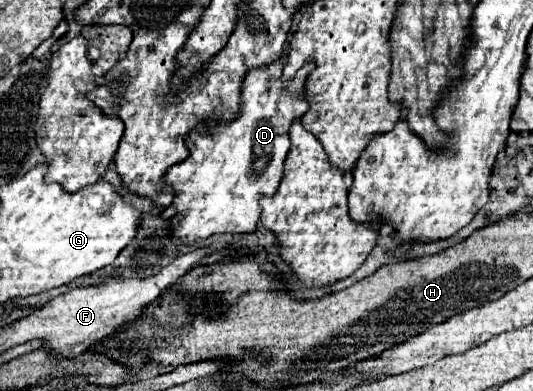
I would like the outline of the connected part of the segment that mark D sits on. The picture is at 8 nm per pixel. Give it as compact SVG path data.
M286 54L260 70L252 70L244 78L242 86L242 112L236 120L228 124L220 124L214 128L214 134L208 134L206 124L198 124L194 132L190 132L186 140L188 158L176 166L172 166L164 174L164 186L172 188L176 214L172 216L172 236L174 244L196 244L212 234L248 234L256 230L258 218L260 218L260 198L272 196L276 192L276 186L282 180L282 164L286 160L286 154L290 150L290 126L296 118L302 118L302 114L308 110L308 102L304 100L304 80L312 72L312 64L306 64L298 70L292 84L282 90L282 68L286 62Z

